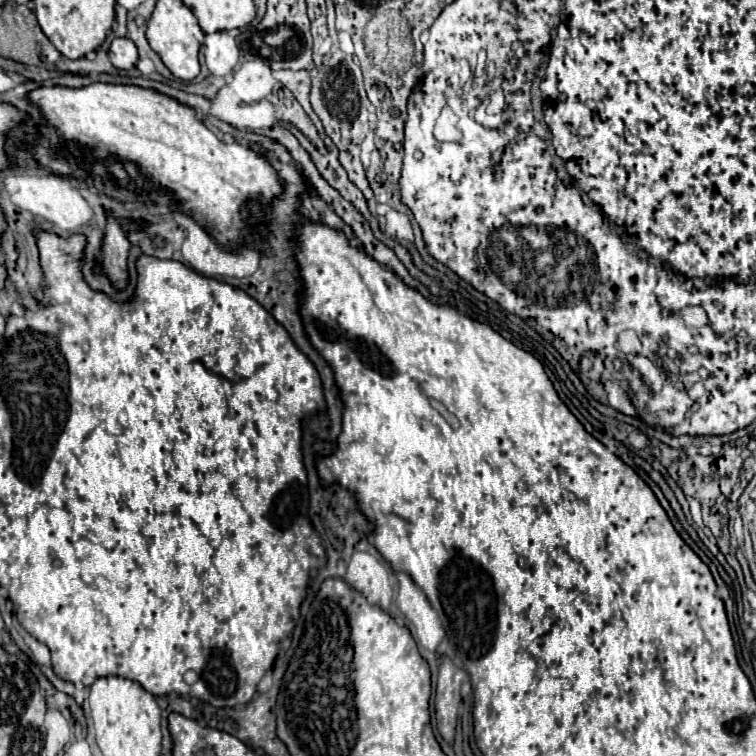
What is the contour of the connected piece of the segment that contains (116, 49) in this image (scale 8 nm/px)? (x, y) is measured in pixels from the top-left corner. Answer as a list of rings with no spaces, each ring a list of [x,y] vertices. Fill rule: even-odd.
[[[122,37],[122,39],[114,39],[112,45],[110,45],[110,61],[116,69],[132,69],[138,61],[138,51],[136,51],[136,45],[128,39],[128,37]]]

